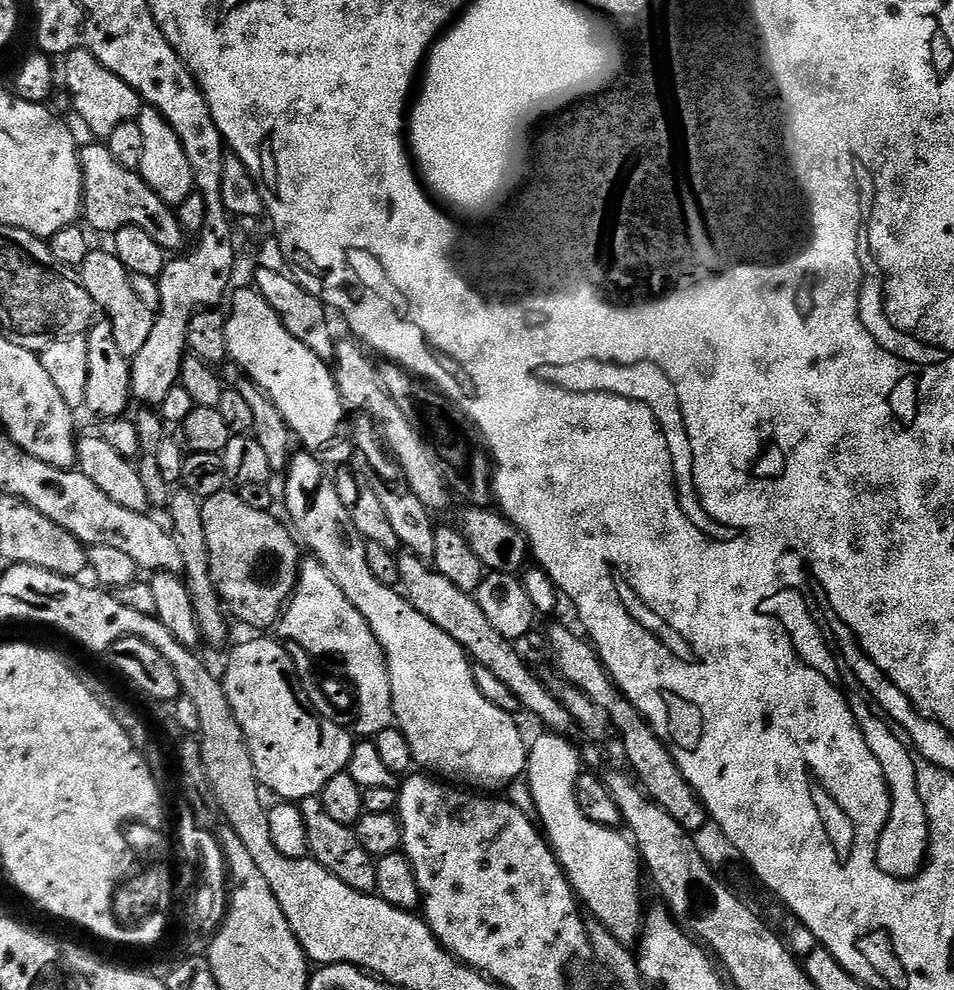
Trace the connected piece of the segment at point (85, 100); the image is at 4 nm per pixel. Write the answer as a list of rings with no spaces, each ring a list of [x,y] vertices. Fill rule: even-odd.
[[[75,48],[68,53],[63,64],[62,80],[68,83],[66,91],[72,96],[73,111],[76,116],[80,115],[81,122],[96,135],[93,137],[106,138],[114,126],[122,126],[122,122],[130,122],[139,117],[142,107],[140,95],[118,74],[108,70],[90,50]]]

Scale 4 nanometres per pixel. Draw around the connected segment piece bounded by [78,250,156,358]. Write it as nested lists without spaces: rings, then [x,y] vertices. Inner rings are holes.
[[[92,250],[85,262],[79,269],[78,275],[83,280],[84,285],[96,302],[96,307],[112,324],[114,330],[114,340],[118,342],[118,350],[126,357],[133,357],[146,346],[146,341],[150,339],[150,330],[154,330],[156,317],[154,310],[142,302],[134,286],[132,276],[123,260],[116,255],[115,251],[98,252]]]

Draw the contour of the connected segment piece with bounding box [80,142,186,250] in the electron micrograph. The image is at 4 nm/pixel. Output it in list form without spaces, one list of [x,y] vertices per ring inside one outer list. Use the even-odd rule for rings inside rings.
[[[92,142],[96,144],[83,145],[80,148],[80,169],[84,172],[84,207],[83,219],[89,220],[100,232],[114,234],[120,228],[142,228],[165,250],[172,250],[186,239],[186,233],[180,227],[179,215],[174,211],[173,205],[167,204],[155,189],[151,187],[139,171],[127,168],[118,163],[114,154],[110,154],[107,143]]]

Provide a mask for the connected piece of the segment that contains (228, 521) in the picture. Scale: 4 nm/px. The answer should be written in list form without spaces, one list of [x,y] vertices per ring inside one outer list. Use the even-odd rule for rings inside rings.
[[[232,490],[207,497],[202,503],[212,585],[227,611],[252,628],[268,628],[271,624],[273,627],[279,621],[300,577],[301,545],[289,525],[279,524],[274,517],[272,512],[246,506]]]

